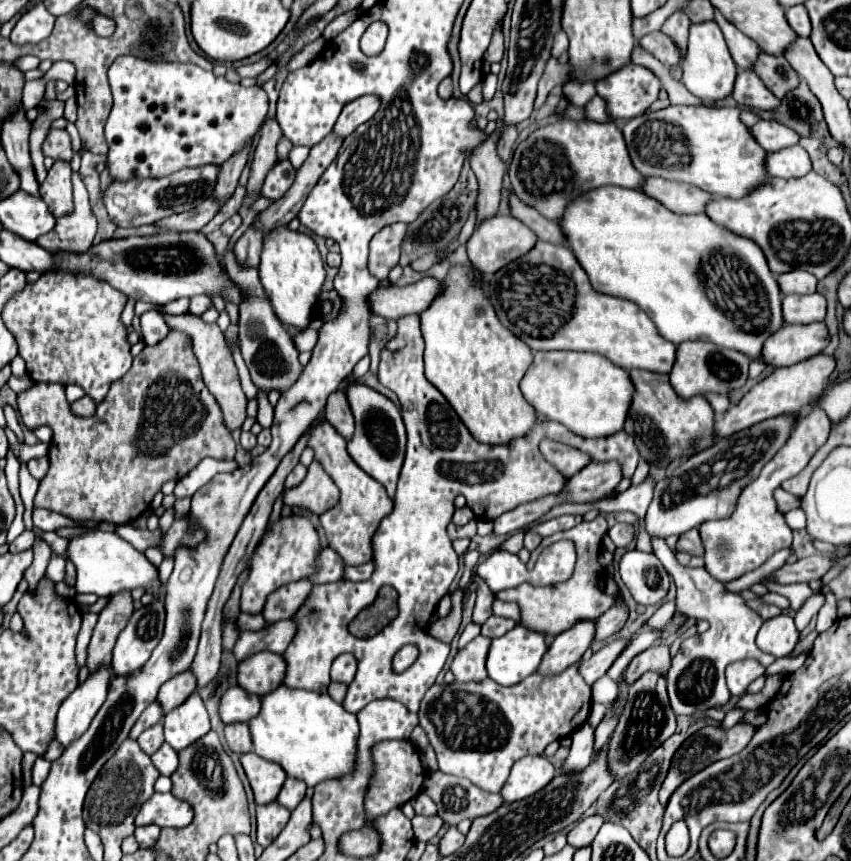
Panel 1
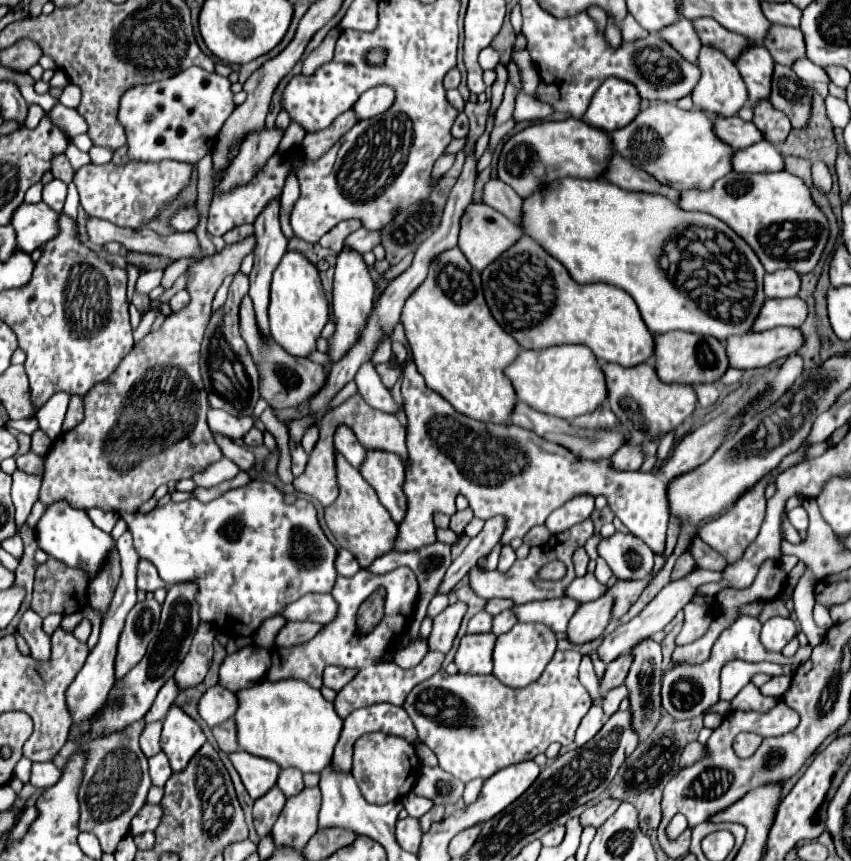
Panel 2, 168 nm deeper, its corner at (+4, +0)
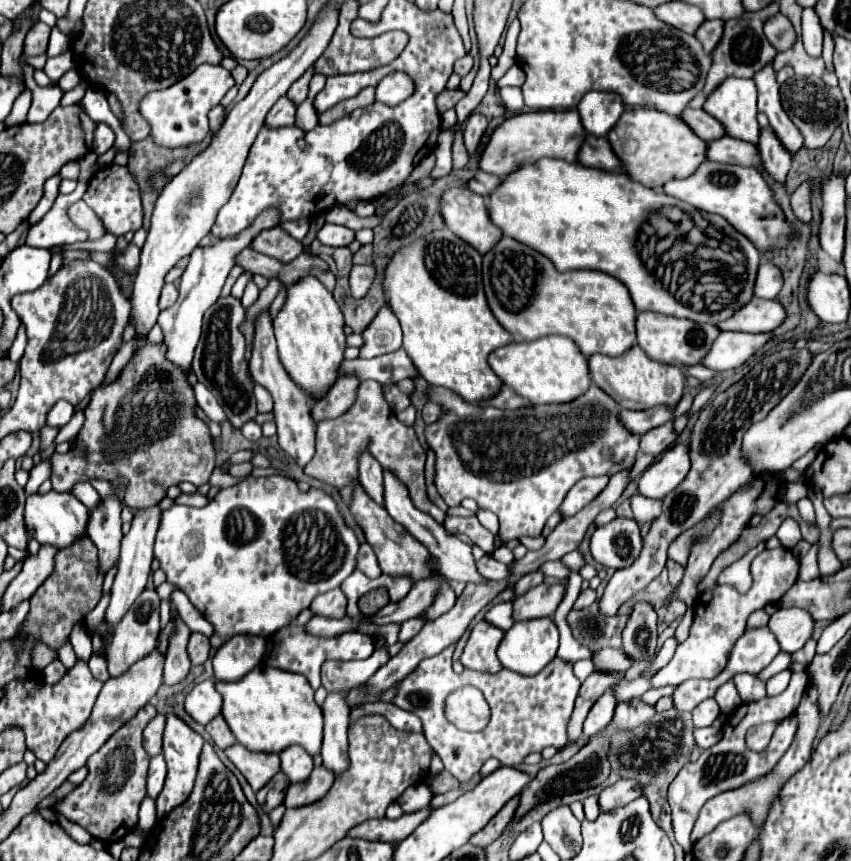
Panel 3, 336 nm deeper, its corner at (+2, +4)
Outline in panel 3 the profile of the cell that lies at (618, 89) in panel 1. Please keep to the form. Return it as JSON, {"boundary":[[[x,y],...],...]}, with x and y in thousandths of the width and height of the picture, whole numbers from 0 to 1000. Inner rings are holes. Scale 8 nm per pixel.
{"boundary":[[[698,106],[698,108],[689,108],[684,117],[679,120],[679,131],[691,154],[703,157],[703,159],[714,157],[717,150],[729,138],[729,134],[733,131],[731,115],[726,110],[719,110],[722,115],[717,120],[717,110],[719,108]]]}

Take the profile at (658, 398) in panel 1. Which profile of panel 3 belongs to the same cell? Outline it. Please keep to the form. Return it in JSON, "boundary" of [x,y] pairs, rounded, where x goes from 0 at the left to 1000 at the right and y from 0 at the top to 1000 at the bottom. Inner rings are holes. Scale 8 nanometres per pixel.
{"boundary":[[[747,401],[745,405],[736,408],[731,415],[712,415],[712,412],[696,412],[693,419],[693,436],[698,445],[714,456],[729,473],[743,475],[743,477],[759,477],[773,470],[792,473],[799,468],[806,449],[806,438],[801,429],[792,429],[787,424],[773,424],[771,419],[764,419],[759,410]]]}

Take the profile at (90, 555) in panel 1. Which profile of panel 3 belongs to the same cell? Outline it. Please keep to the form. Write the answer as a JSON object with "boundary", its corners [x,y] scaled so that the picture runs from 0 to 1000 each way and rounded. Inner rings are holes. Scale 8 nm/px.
{"boundary":[[[56,570],[54,575],[35,575],[31,580],[31,593],[28,593],[31,612],[35,621],[47,631],[47,633],[61,633],[66,638],[78,638],[87,633],[92,626],[101,624],[103,614],[103,603],[106,593],[99,584],[94,584],[85,573],[68,573],[68,570]]]}

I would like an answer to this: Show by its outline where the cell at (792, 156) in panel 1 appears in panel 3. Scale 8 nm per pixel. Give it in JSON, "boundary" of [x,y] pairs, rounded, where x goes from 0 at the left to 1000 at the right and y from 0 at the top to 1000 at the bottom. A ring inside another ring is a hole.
{"boundary":[[[848,159],[832,166],[832,185],[855,192],[872,194],[895,194],[893,173],[881,164],[870,164],[863,159]]]}

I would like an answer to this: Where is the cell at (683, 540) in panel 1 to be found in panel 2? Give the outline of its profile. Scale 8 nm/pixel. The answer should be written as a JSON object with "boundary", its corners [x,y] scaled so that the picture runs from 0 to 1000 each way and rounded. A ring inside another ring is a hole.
{"boundary":[[[818,626],[816,633],[811,635],[811,642],[818,652],[820,659],[825,661],[837,661],[837,663],[848,663],[855,654],[851,652],[851,647],[846,647],[846,642],[841,642],[841,638],[837,638],[834,633],[830,633],[825,626]]]}

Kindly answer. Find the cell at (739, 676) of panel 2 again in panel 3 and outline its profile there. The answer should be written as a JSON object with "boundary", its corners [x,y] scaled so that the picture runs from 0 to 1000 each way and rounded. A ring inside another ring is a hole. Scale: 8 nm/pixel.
{"boundary":[[[863,789],[853,791],[853,793],[841,803],[839,810],[841,810],[848,828],[853,828],[853,826],[858,826],[858,823],[863,823],[863,821],[867,821],[867,819],[872,816],[872,812],[870,812],[870,807],[867,807],[867,803],[865,803]]]}

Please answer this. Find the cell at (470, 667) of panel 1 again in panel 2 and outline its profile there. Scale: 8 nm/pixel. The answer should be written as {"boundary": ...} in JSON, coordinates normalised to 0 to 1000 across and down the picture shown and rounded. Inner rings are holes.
{"boundary":[[[548,735],[541,742],[533,770],[543,782],[578,782],[580,735]]]}

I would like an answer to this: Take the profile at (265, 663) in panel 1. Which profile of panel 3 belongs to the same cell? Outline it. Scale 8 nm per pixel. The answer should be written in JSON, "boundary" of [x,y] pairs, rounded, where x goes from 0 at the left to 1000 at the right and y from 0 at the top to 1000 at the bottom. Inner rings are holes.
{"boundary":[[[280,738],[266,744],[251,761],[251,786],[256,791],[282,791],[310,765],[313,742]]]}

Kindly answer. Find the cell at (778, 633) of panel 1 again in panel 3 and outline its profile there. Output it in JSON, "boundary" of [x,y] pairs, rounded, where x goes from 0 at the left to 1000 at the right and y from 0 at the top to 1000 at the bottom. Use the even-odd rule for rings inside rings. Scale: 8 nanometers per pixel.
{"boundary":[[[917,705],[912,712],[905,714],[902,728],[912,738],[919,756],[933,758],[952,742],[957,719],[952,717],[952,712],[947,712],[942,707]]]}

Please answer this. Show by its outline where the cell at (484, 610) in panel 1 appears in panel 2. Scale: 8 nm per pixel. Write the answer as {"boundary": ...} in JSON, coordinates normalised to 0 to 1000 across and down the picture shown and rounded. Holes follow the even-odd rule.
{"boundary":[[[578,696],[578,698],[571,698],[571,705],[569,705],[569,707],[571,707],[576,714],[585,714],[585,712],[599,707],[599,705],[604,705],[604,700],[597,698],[597,696]]]}

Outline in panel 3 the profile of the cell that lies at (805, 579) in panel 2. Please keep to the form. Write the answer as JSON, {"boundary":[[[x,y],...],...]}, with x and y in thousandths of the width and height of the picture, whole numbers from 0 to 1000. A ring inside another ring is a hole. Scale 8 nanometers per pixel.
{"boundary":[[[945,577],[945,580],[938,582],[938,596],[940,596],[940,600],[942,600],[947,607],[957,607],[957,605],[959,605],[957,587],[954,587],[954,582],[952,582],[949,577]]]}

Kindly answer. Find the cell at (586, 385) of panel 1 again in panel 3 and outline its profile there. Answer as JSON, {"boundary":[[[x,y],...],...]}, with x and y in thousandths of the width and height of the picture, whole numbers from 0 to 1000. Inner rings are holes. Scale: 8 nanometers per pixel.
{"boundary":[[[646,389],[625,398],[602,398],[592,405],[576,410],[573,422],[578,431],[599,447],[613,463],[623,468],[670,468],[679,463],[696,447],[691,415],[679,401],[665,391]]]}

